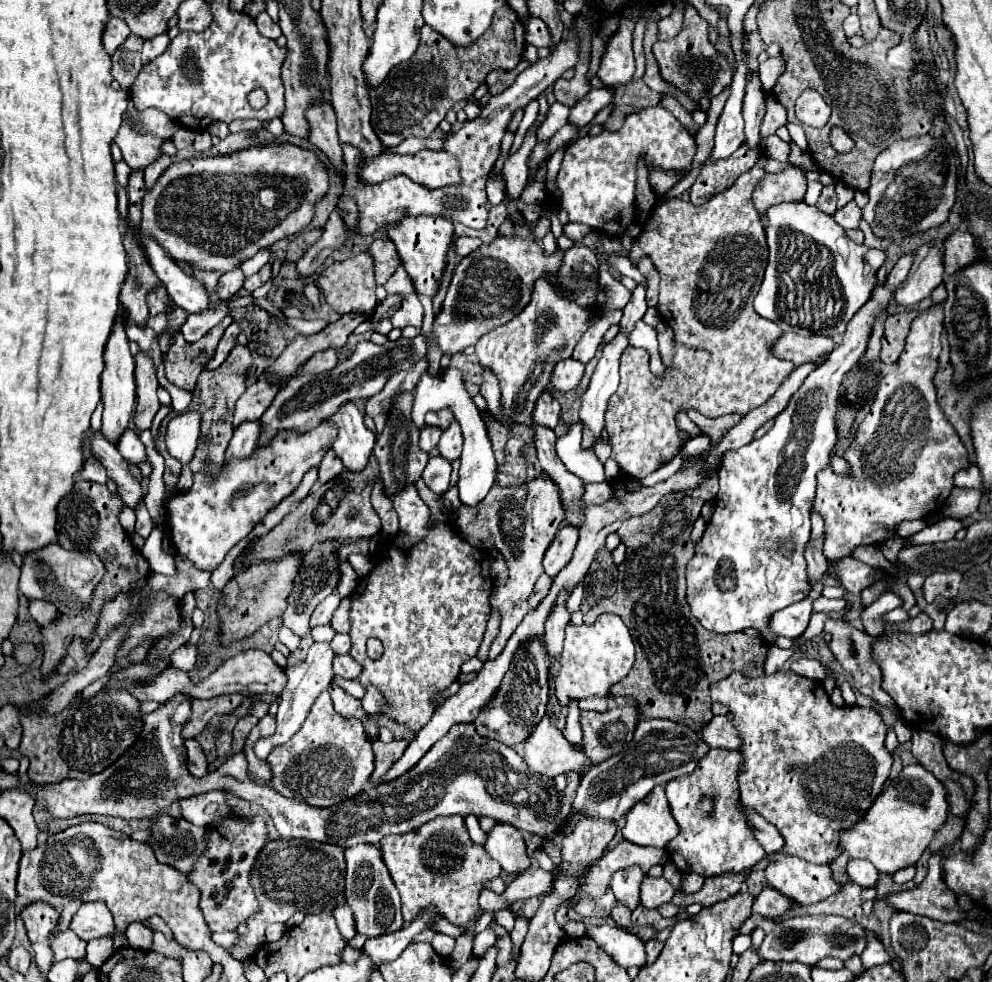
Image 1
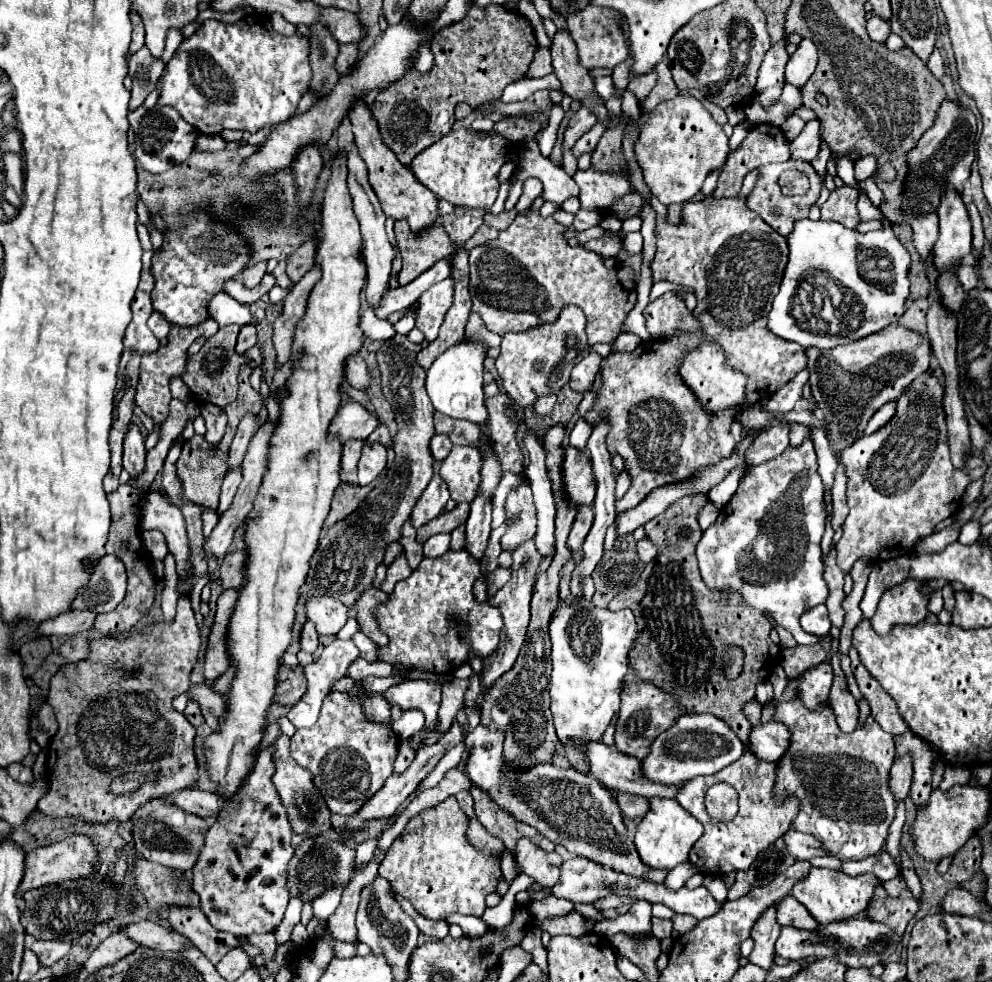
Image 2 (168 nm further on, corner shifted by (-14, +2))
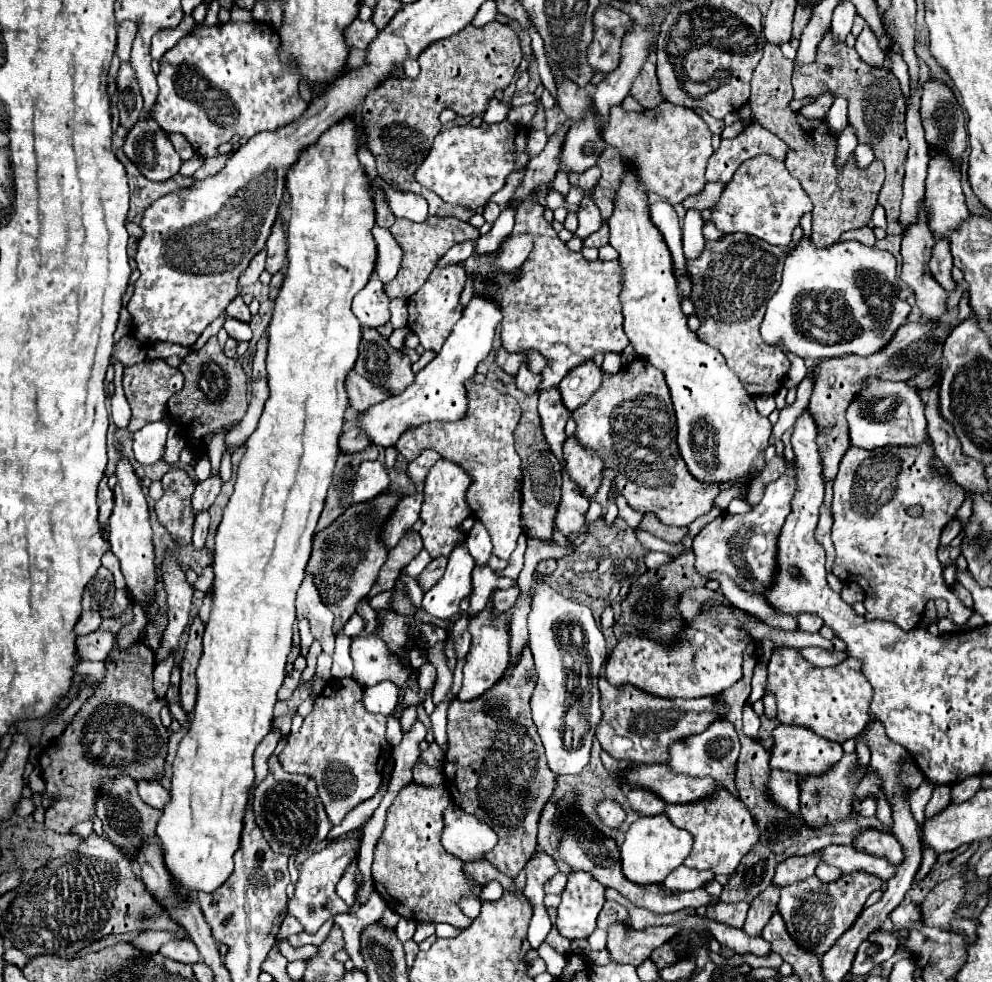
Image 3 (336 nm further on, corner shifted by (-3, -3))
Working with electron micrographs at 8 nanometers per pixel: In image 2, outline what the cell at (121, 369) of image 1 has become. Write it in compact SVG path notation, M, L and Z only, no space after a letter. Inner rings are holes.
M136 424L128 426L128 432L124 436L124 470L134 478L144 470L144 438L140 434L140 428Z

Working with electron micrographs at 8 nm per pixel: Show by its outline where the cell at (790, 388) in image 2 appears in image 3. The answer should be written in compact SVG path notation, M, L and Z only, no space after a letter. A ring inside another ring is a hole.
M801 239L799 245L787 255L783 281L777 293L767 303L767 313L761 323L761 337L769 343L783 341L791 353L803 359L843 357L843 355L873 355L881 351L907 321L911 305L897 297L899 287L895 281L895 257L877 247L865 247L859 241L835 243L831 247L815 247L811 239Z

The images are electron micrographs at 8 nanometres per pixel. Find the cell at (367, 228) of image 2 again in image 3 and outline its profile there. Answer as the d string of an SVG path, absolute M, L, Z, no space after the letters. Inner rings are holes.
M371 275L369 283L363 291L359 291L353 299L353 313L365 327L381 327L389 323L389 297L383 291L383 283L377 279L377 275Z

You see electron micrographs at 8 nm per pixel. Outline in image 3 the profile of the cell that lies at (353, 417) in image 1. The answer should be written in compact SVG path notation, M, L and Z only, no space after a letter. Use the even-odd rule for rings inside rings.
M363 461L357 471L357 481L353 487L353 501L367 503L389 489L387 469L379 461Z

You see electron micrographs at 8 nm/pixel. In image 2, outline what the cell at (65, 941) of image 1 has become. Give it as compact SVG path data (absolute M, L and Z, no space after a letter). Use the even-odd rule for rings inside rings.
M40 940L30 946L30 950L38 954L38 960L44 966L50 966L56 960L68 956L70 948L72 948L72 942L64 942L64 940Z

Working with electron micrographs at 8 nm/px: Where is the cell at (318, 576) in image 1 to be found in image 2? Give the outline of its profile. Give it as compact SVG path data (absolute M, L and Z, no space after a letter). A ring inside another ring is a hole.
M386 342L378 350L378 366L382 372L382 392L386 400L392 400L398 422L398 432L392 444L396 458L388 468L384 482L368 494L364 504L352 512L348 520L340 520L340 524L322 534L310 560L306 582L300 586L300 604L306 604L308 598L334 596L352 608L360 592L376 578L374 570L384 560L386 546L400 538L404 520L410 516L414 504L434 474L434 458L430 452L430 440L434 436L434 408L424 388L426 372L416 364L414 352L394 342Z

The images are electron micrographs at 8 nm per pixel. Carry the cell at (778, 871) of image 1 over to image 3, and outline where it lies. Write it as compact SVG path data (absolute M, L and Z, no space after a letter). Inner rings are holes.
M867 873L841 875L837 881L821 883L815 875L805 881L785 885L781 889L781 899L777 903L777 913L783 917L787 933L797 941L797 945L815 955L827 953L833 943L855 923L867 897L881 887L879 877L869 877Z

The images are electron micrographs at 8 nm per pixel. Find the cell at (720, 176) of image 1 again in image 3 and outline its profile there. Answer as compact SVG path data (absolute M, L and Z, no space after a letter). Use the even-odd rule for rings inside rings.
M755 121L737 137L721 139L721 147L711 155L707 163L707 181L721 181L729 183L737 167L747 161L749 157L757 155L771 155L773 159L785 159L785 143L773 133L761 129Z

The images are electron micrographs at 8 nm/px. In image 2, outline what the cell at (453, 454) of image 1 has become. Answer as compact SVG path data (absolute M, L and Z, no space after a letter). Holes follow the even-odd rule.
M454 446L442 462L440 476L446 480L452 500L472 502L480 484L480 452L474 446Z

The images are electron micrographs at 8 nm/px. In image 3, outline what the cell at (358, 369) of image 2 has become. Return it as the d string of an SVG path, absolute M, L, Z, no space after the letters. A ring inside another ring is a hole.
M355 371L349 375L349 381L347 381L347 393L349 393L349 401L351 401L351 407L355 411L367 411L369 407L385 401L391 397L389 389L383 389L371 381L367 381L365 377L359 377Z

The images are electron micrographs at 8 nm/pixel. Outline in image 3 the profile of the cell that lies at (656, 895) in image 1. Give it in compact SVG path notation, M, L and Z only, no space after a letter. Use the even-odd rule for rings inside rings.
M681 865L673 873L669 873L669 877L665 877L663 885L673 891L689 891L689 889L699 889L711 883L713 877L715 875L711 871L697 871L697 869L689 869Z

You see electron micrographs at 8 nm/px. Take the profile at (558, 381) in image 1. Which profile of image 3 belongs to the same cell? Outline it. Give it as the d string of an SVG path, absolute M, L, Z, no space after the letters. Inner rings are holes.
M587 361L585 365L579 365L575 371L571 371L561 383L559 391L563 397L563 403L569 411L577 409L577 405L583 405L593 391L601 385L603 371L593 361Z

